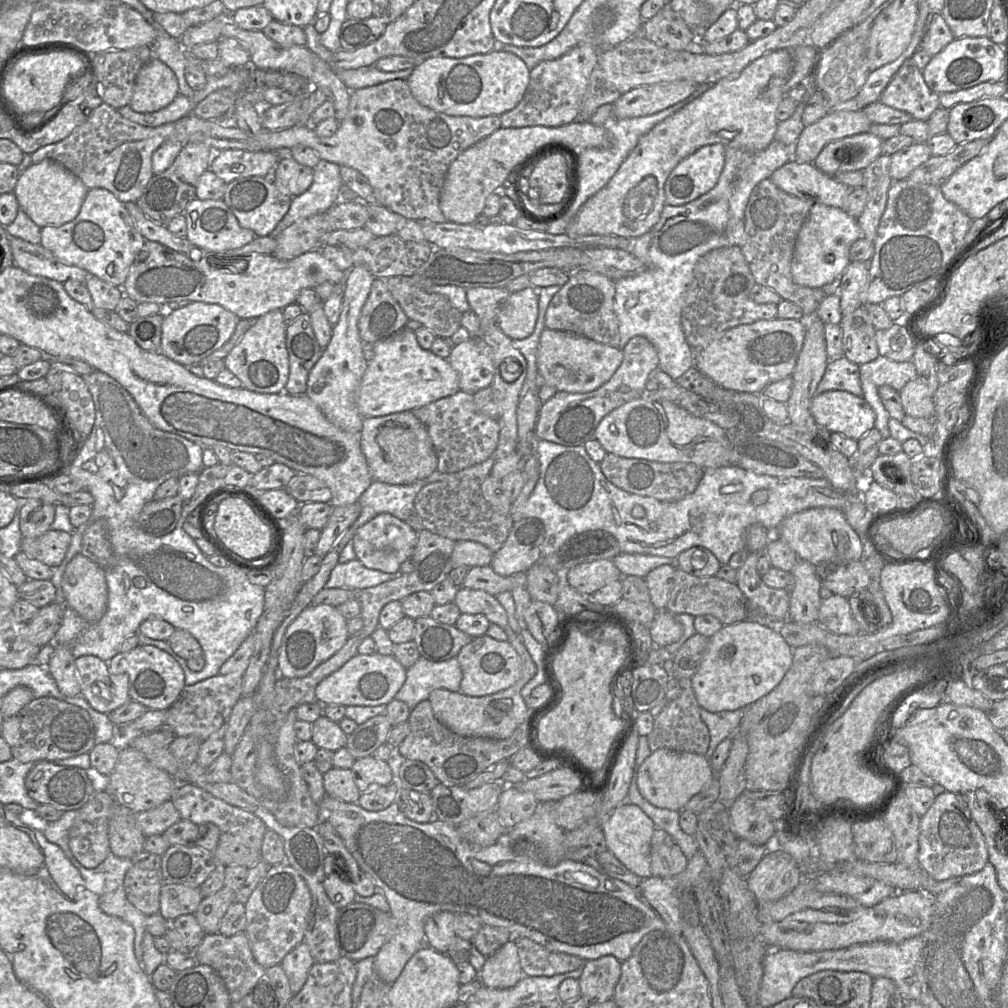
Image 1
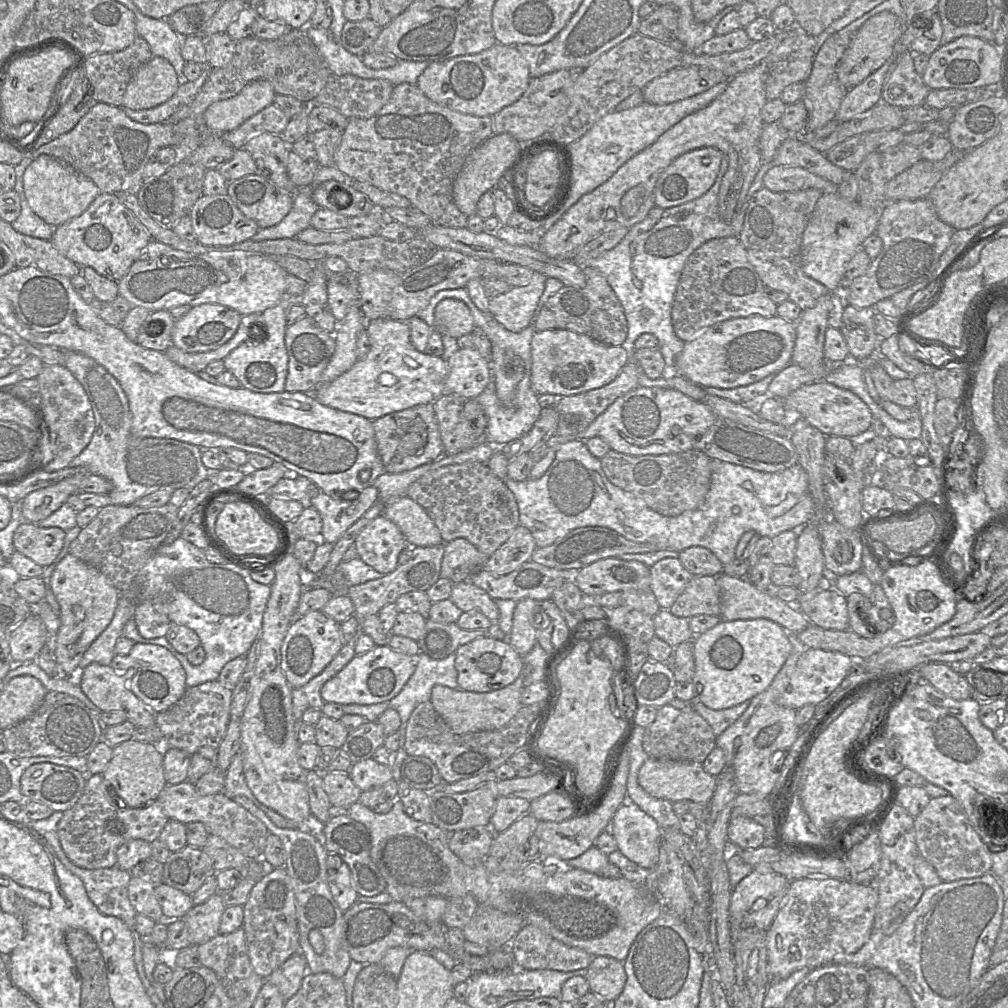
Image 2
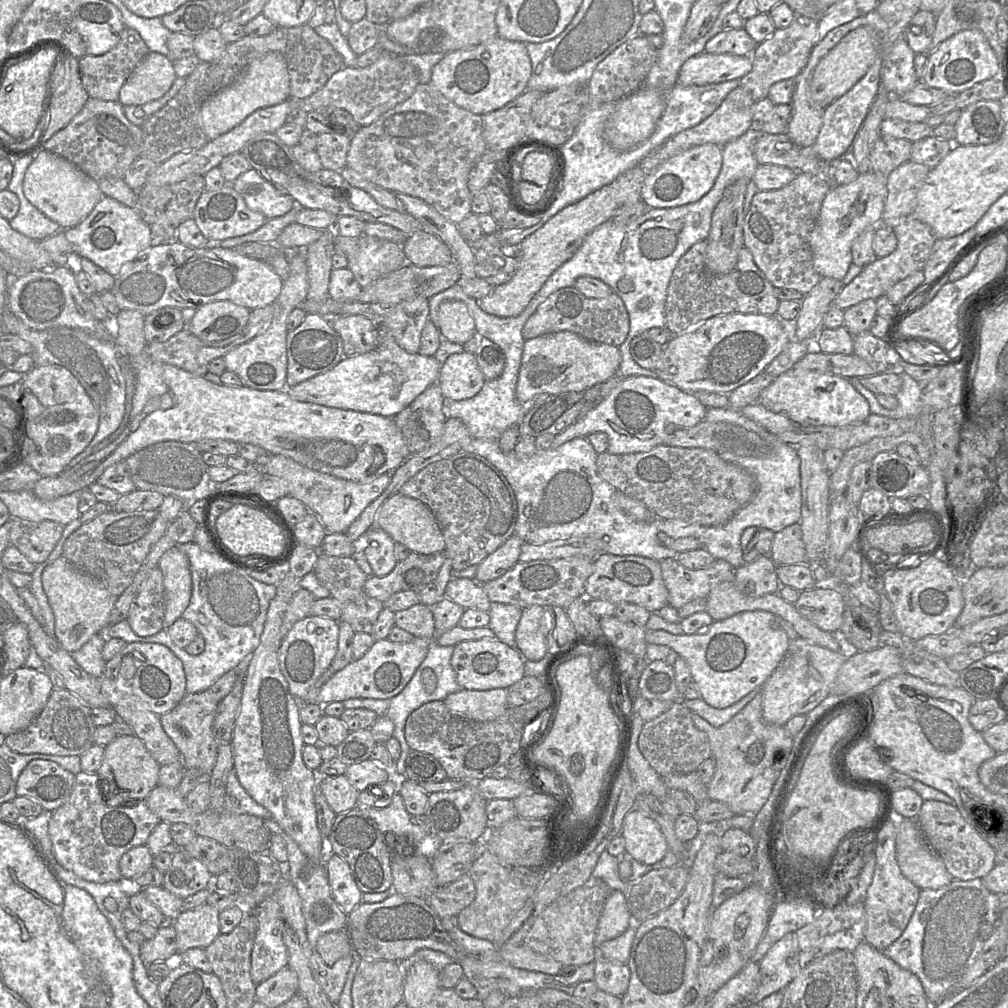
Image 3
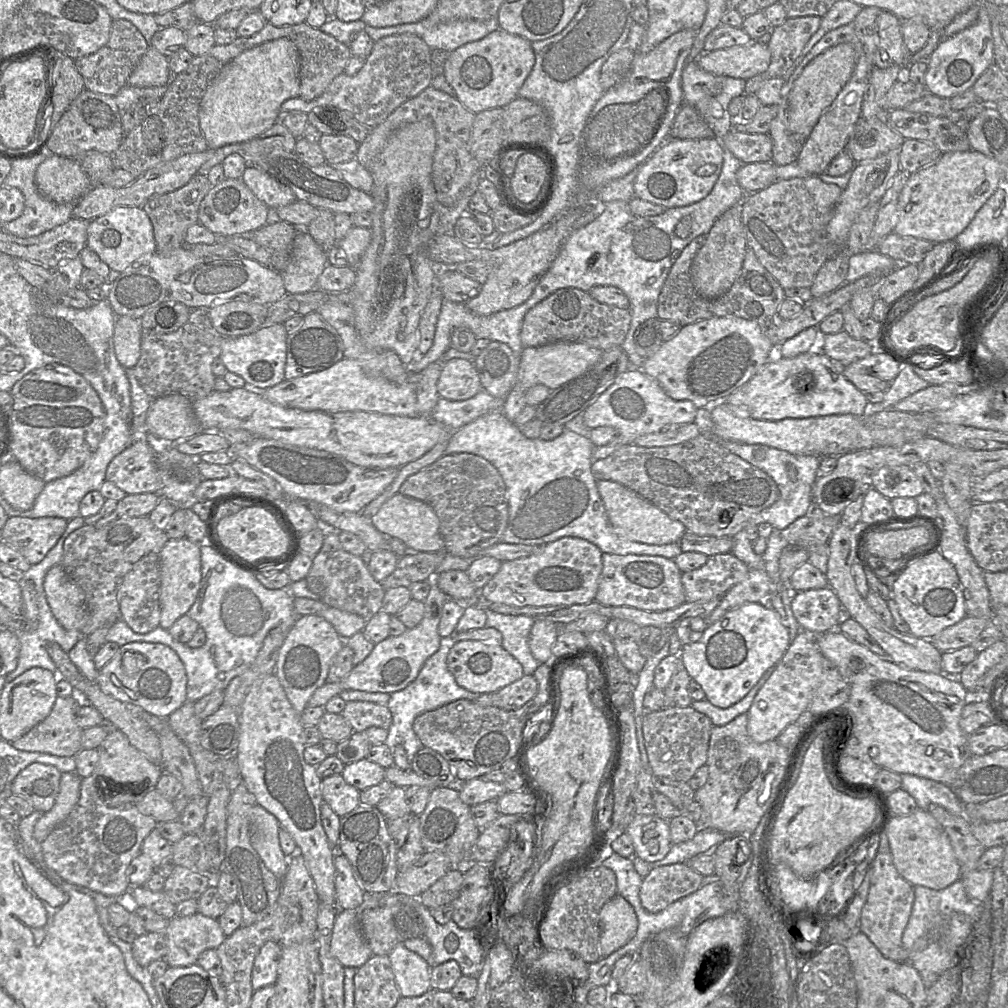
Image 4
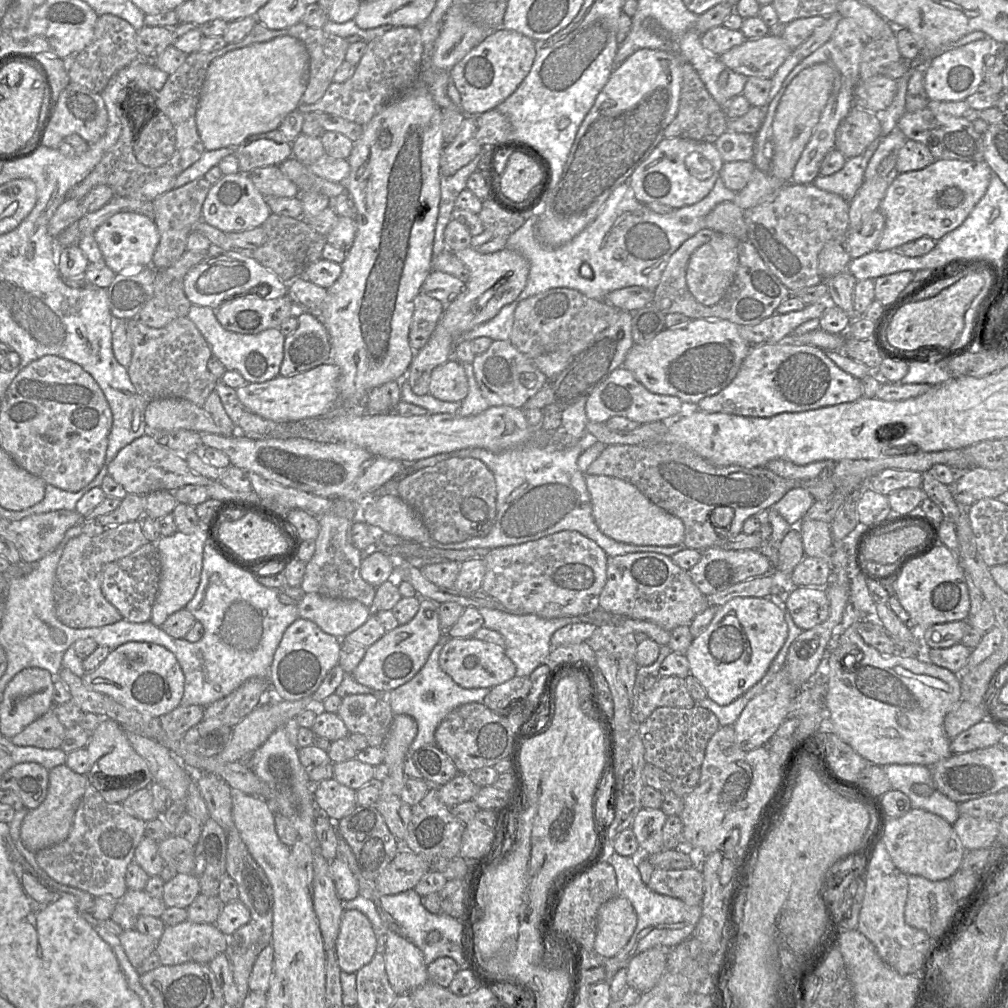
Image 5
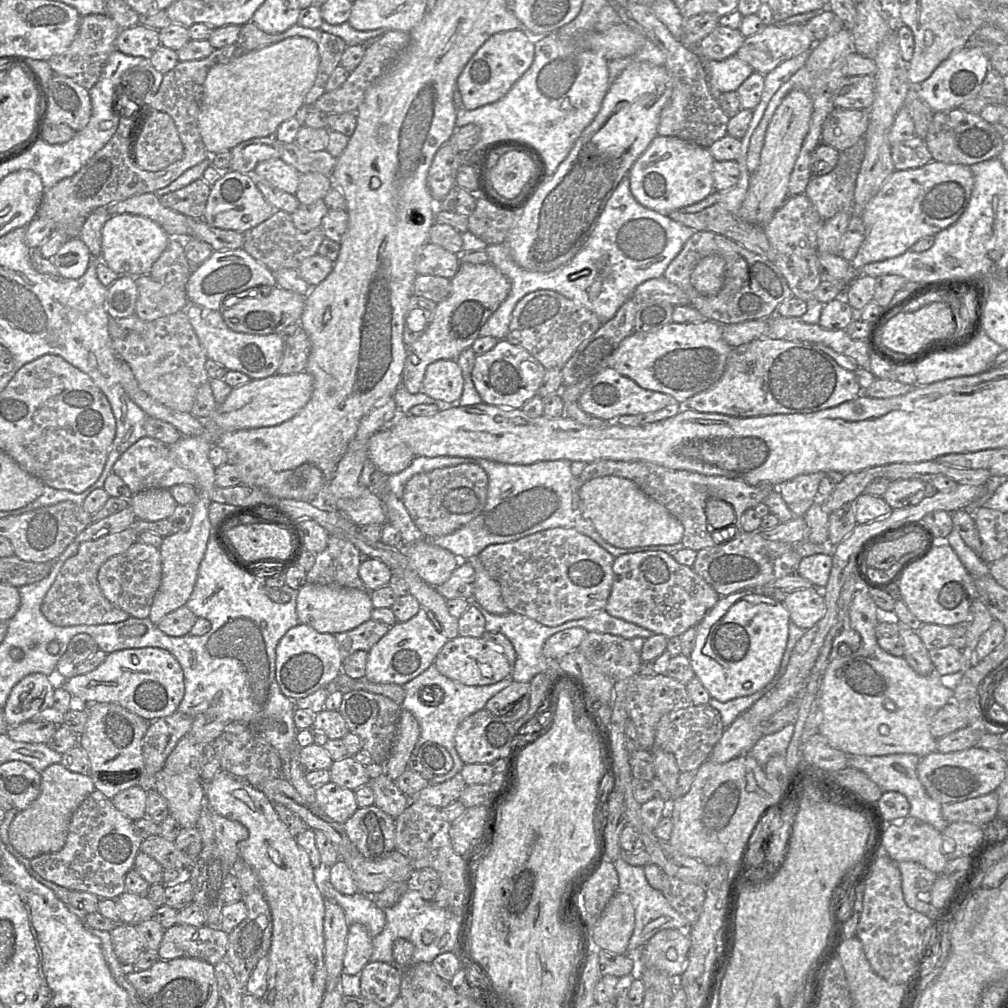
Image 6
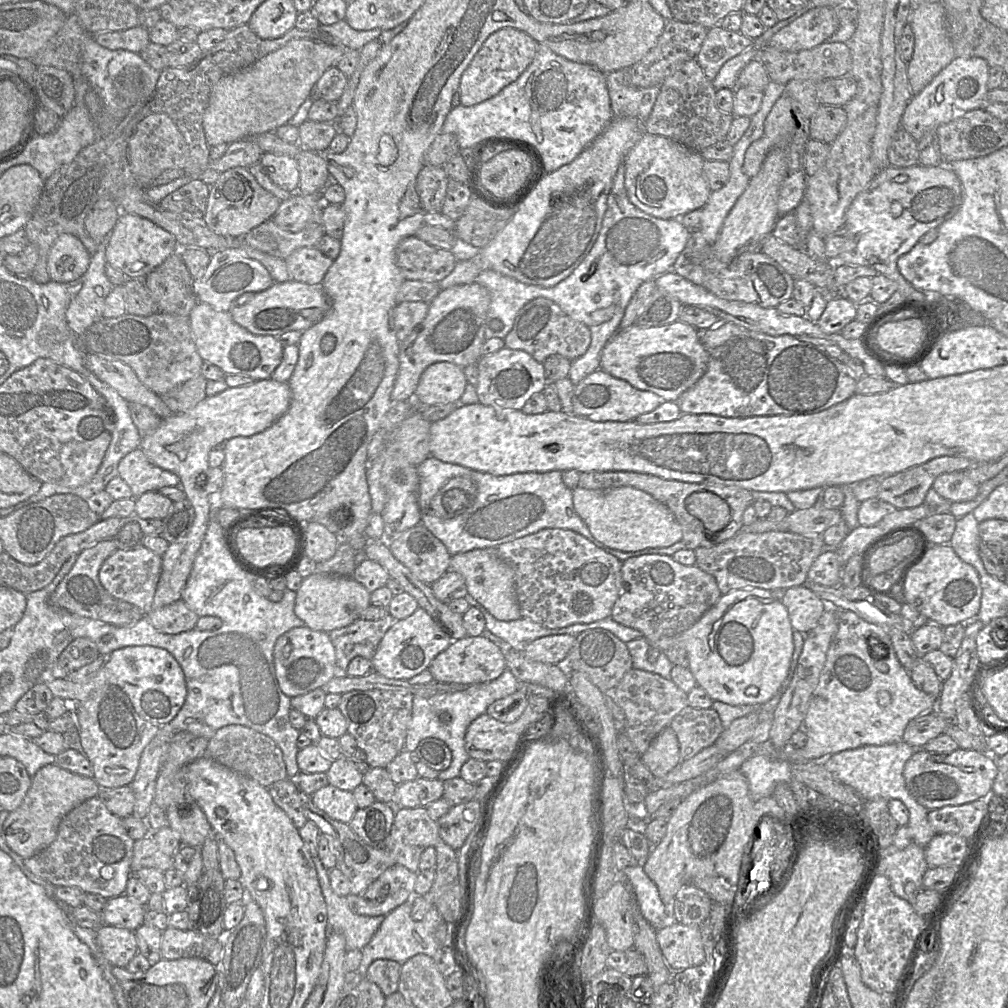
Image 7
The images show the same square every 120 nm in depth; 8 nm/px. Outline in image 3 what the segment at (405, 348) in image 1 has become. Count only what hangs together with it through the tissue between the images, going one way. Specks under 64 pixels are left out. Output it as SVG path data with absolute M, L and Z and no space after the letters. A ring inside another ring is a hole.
M378 324L378 345L367 353L343 357L329 371L286 387L295 400L393 418L430 385L437 383L441 363L434 356L409 353Z

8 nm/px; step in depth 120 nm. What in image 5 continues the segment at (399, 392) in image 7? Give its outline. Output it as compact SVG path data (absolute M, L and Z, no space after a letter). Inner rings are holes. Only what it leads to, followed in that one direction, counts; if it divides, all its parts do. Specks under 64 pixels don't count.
M468 247L454 252L454 255L468 268L469 278L465 282L464 290L453 302L445 306L427 343L414 352L408 368L408 382L413 393L419 396L429 394L431 372L453 357L459 337L475 326L494 318L502 307L517 299L527 283L529 262L521 254L508 248L482 254L476 248Z

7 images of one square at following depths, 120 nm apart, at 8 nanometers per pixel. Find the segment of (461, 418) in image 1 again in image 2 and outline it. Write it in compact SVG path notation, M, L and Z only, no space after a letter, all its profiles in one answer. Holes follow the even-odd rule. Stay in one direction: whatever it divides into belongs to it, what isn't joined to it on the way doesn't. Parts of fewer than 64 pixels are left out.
M444 392L438 399L433 402L433 408L439 425L439 431L444 446L445 455L458 454L479 444L487 443L486 431L485 437L474 437L467 434L467 426L461 421L461 411L465 401L466 399L456 394L451 392Z

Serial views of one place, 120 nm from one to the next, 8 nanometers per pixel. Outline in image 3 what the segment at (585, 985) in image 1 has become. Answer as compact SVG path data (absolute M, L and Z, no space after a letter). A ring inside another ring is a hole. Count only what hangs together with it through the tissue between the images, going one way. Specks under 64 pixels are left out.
M598 955L595 959L594 979L599 990L622 997L628 989L630 969L627 963L610 961Z

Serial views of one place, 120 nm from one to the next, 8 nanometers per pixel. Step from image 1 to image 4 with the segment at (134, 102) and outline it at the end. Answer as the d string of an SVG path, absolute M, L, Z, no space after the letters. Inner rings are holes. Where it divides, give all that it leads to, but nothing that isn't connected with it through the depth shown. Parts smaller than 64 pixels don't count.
M149 47L128 78L127 85L149 88L170 85L172 80L167 58L155 48Z

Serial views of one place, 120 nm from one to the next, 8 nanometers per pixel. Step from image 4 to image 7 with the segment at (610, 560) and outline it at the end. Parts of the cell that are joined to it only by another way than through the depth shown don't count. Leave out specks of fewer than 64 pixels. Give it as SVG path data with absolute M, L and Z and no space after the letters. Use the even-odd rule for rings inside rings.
M645 554L622 562L622 591L611 618L639 630L648 642L678 635L692 627L721 597L715 578L696 565L685 566L671 556Z

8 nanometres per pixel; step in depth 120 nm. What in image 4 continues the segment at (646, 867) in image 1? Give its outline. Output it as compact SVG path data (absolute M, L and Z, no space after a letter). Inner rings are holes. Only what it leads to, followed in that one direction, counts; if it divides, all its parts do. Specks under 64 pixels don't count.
M657 815L637 816L625 833L632 840L634 856L648 863L665 858L672 845L669 823Z

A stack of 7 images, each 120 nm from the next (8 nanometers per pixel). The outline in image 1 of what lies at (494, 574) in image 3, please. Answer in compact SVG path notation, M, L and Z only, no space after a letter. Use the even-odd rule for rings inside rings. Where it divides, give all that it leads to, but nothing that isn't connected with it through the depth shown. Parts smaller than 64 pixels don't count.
M522 518L514 522L506 541L494 553L491 568L500 576L526 572L540 562L544 536L544 526L537 518Z

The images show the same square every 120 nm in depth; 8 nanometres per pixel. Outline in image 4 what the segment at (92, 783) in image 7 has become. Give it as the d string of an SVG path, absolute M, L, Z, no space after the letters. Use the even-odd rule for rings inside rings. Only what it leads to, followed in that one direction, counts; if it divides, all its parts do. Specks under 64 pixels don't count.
M76 772L61 774L59 792L53 807L34 826L34 837L43 842L50 832L70 814L80 795L81 777Z

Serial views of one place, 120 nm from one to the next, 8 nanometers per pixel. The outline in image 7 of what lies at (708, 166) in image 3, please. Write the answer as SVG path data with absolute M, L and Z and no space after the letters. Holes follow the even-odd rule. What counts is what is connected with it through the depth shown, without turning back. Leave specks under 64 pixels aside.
M645 133L628 152L625 188L632 204L643 212L662 219L677 219L702 208L712 192L705 176L705 159L696 151L662 135Z

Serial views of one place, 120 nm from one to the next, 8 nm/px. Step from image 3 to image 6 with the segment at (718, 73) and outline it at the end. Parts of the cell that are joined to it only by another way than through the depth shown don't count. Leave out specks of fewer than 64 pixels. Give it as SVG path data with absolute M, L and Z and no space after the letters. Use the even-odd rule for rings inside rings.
M772 24L754 36L747 37L735 56L749 64L754 72L767 74L780 64L809 51L816 44L805 24L778 26Z

